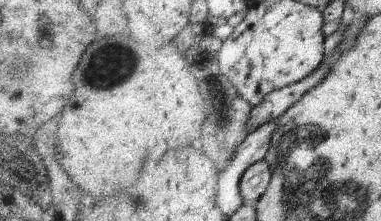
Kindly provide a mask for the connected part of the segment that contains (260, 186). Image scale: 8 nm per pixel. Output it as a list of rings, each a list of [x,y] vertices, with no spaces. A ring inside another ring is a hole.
[[[264,159],[254,163],[244,174],[241,189],[246,202],[257,204],[266,195],[273,181],[273,170],[270,163]]]

